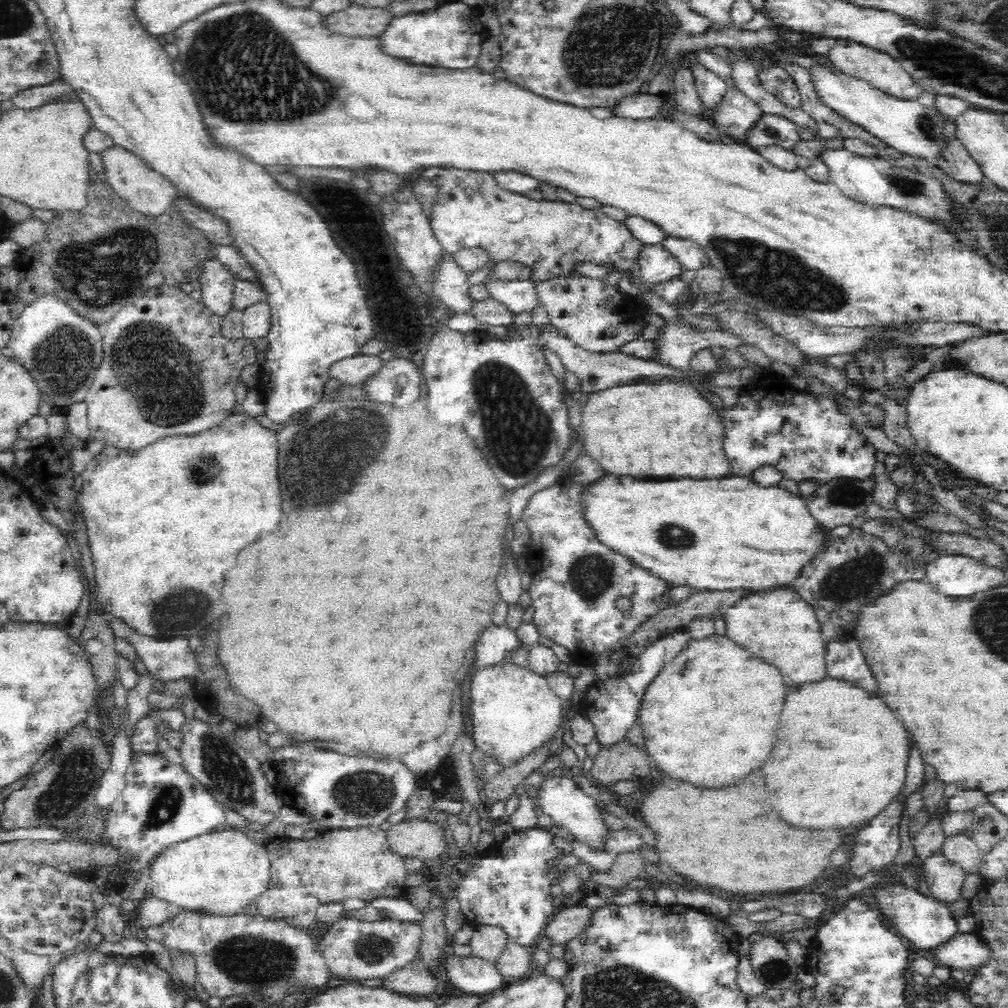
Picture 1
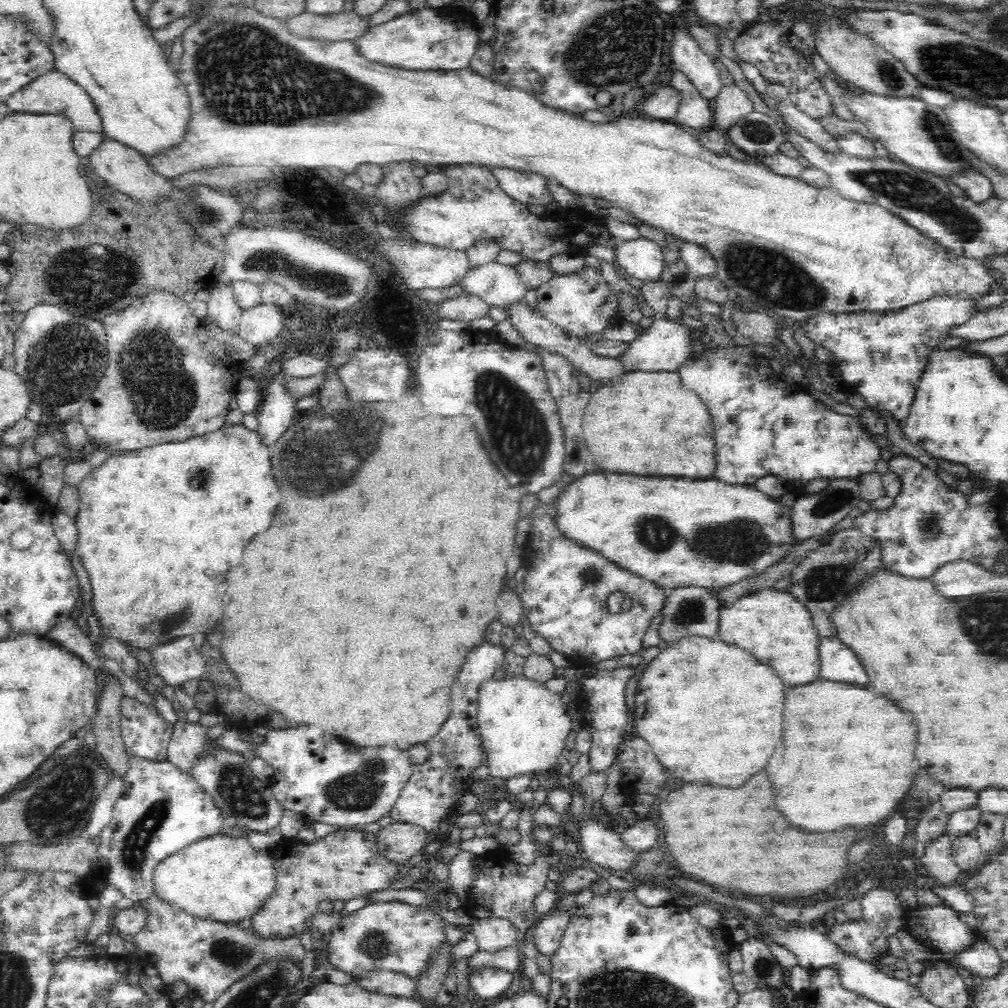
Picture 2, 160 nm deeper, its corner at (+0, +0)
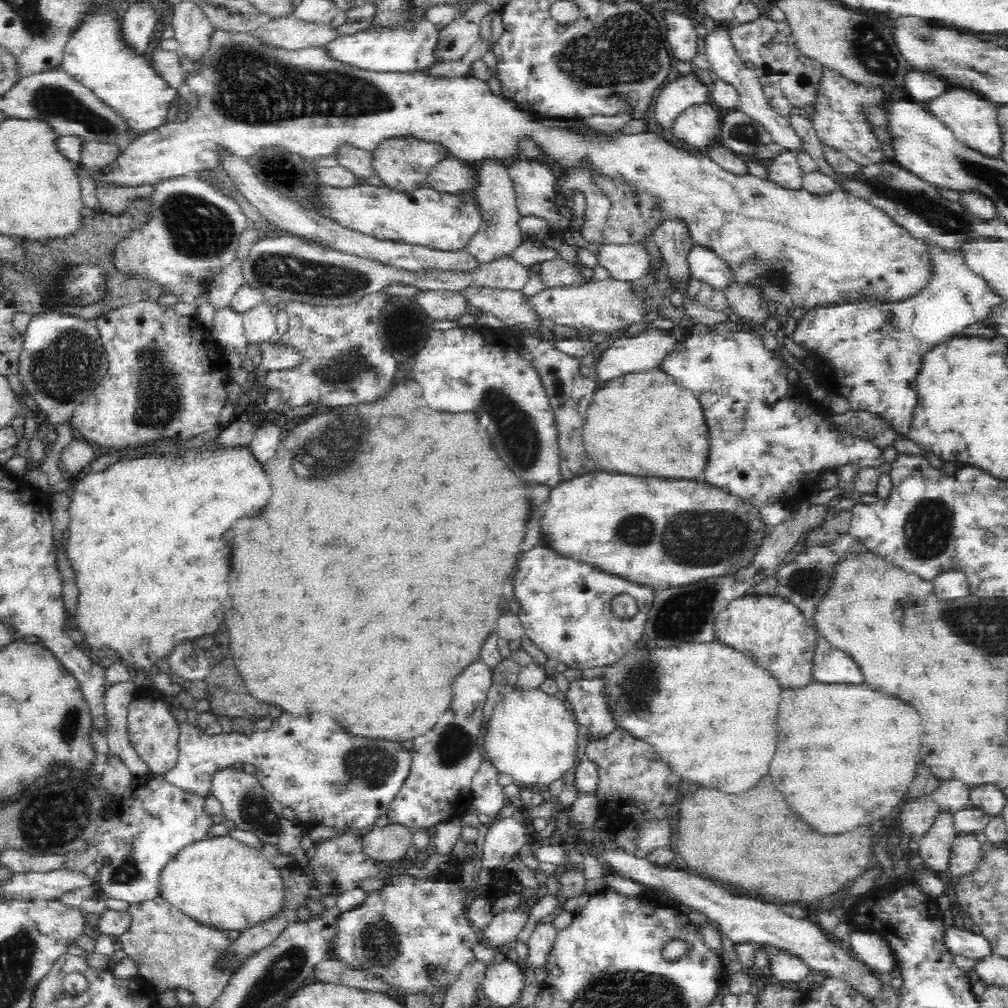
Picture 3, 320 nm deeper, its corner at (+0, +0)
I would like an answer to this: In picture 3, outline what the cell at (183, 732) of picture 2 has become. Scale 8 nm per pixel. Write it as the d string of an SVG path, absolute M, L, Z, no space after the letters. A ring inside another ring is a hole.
M282 712L282 714L278 718L272 719L271 727L267 731L253 731L252 733L240 734L238 732L228 732L228 733L220 733L215 735L208 735L204 733L198 723L179 723L179 737L178 740L178 758L176 760L176 765L173 766L172 770L166 772L165 778L176 787L180 789L189 790L194 793L198 793L199 795L210 794L210 782L212 782L212 774L216 772L216 770L224 770L224 768L230 768L234 765L254 765L258 772L256 772L257 778L260 780L261 786L264 788L266 792L269 793L270 796L274 796L276 800L281 804L284 808L291 808L295 813L294 821L303 826L303 827L314 827L314 826L325 826L336 828L336 830L362 830L362 828L370 828L370 826L374 825L379 817L388 813L392 802L394 802L394 798L396 798L396 794L399 793L400 788L404 785L406 778L409 776L411 766L412 766L412 756L410 755L410 751L404 750L404 748L400 748L400 744L396 744L396 742L386 742L386 740L372 740L371 738L360 738L359 736L352 736L351 734L346 734L336 721L328 714L324 714L323 712L314 712L292 715L288 713Z

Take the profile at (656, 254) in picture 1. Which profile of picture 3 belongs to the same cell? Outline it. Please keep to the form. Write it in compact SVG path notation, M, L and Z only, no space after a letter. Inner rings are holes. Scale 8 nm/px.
M605 244L595 254L598 264L615 280L638 283L653 272L652 255L646 244Z

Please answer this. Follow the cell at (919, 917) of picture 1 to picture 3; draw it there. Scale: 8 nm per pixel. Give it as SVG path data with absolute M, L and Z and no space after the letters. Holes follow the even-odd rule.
M945 924L943 943L948 952L953 955L962 955L972 960L988 956L991 952L989 940L982 934L958 928L954 924Z

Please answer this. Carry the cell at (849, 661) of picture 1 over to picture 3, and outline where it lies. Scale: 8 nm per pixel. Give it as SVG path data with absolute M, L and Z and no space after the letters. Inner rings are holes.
M822 633L817 635L812 676L818 683L860 684L864 682L860 667L846 652L832 648Z

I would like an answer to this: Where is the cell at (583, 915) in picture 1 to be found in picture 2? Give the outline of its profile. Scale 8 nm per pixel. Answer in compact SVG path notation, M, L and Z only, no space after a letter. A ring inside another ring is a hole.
M558 910L549 912L539 920L531 939L540 954L552 956L562 942L562 936L568 926L570 926L570 912Z

